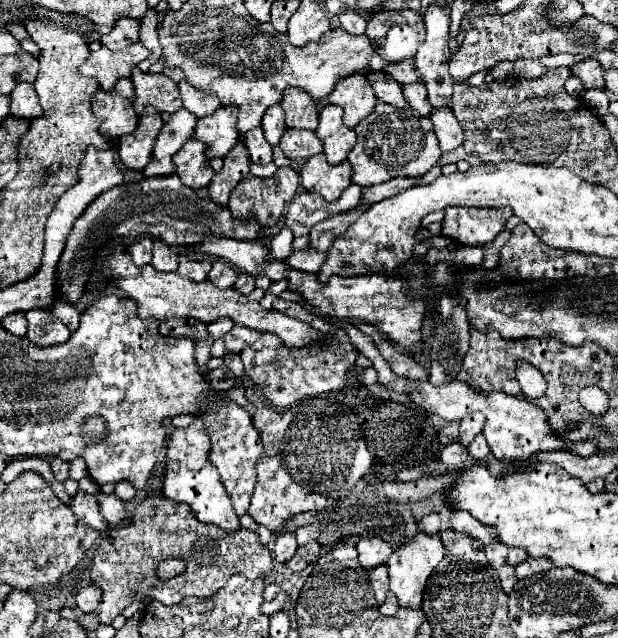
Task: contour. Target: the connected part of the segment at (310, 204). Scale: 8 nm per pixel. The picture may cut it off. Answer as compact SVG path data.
M351 184L339 200L335 202L327 202L323 200L319 194L315 192L303 192L303 194L297 194L295 200L289 204L287 208L287 214L285 214L285 224L293 230L293 234L299 238L299 236L307 236L309 230L325 220L325 218L331 218L335 214L341 214L341 212L347 212L347 210L353 210L357 204L359 204L359 198L361 198L361 190L357 184Z

